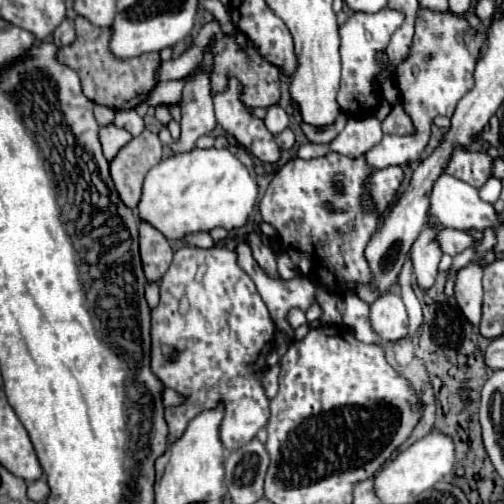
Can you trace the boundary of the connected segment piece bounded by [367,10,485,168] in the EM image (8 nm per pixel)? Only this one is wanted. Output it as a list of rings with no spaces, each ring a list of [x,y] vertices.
[[[419,10],[411,54],[403,64],[399,64],[395,74],[397,84],[401,88],[401,104],[405,106],[407,114],[413,118],[417,132],[411,136],[411,144],[407,146],[373,146],[367,152],[367,162],[373,168],[387,168],[389,164],[403,166],[419,160],[419,156],[429,144],[433,118],[451,116],[459,98],[467,90],[471,90],[473,70],[483,46],[485,46],[485,32],[483,30],[473,32],[467,20],[449,12]]]

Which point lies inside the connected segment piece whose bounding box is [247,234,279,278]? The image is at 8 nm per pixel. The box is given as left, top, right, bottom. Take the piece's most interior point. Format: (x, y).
(265, 257)

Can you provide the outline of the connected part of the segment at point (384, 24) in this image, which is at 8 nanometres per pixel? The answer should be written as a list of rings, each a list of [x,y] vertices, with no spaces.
[[[383,8],[375,14],[355,12],[347,18],[347,22],[339,28],[341,34],[341,62],[343,62],[343,76],[341,76],[341,88],[337,92],[337,102],[341,112],[345,112],[351,118],[369,118],[375,116],[379,108],[379,86],[377,86],[377,74],[383,70],[383,64],[377,60],[377,52],[385,50],[393,32],[403,24],[405,16],[397,10]]]

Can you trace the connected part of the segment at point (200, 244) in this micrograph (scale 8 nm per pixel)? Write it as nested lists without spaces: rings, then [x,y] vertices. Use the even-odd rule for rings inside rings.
[[[199,232],[199,234],[187,234],[187,238],[183,238],[187,244],[197,246],[197,248],[211,248],[213,240],[207,232]]]

